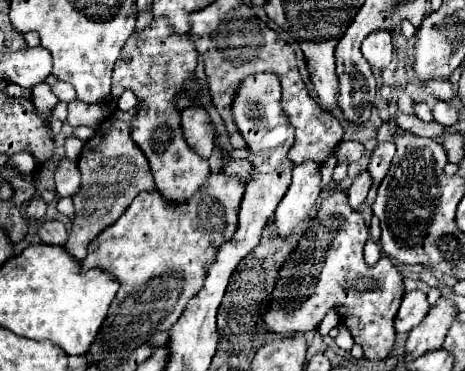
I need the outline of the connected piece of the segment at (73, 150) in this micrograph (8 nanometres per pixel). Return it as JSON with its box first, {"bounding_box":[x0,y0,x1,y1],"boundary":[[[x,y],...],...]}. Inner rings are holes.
{"bounding_box":[64,135,82,161],"boundary":[[[70,135],[68,139],[66,139],[66,143],[64,143],[64,149],[66,149],[66,157],[70,159],[70,161],[78,161],[78,157],[80,157],[80,153],[82,153],[82,141],[80,139],[76,139],[74,135]]]}

